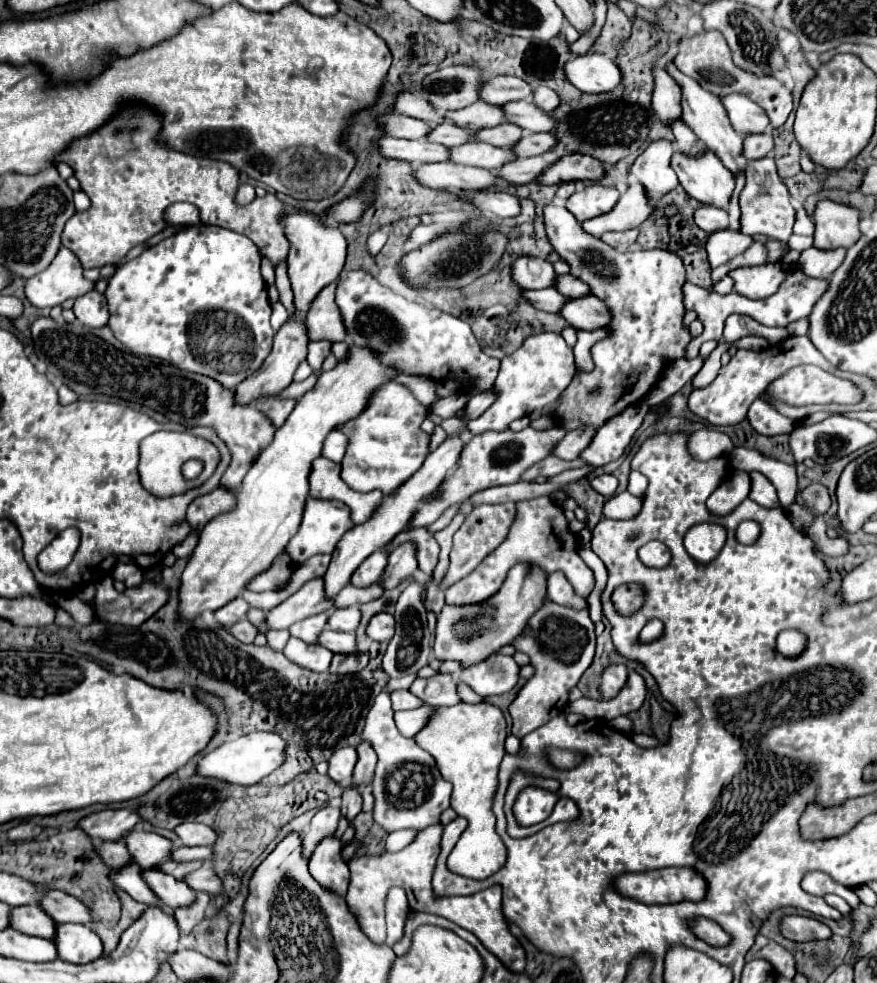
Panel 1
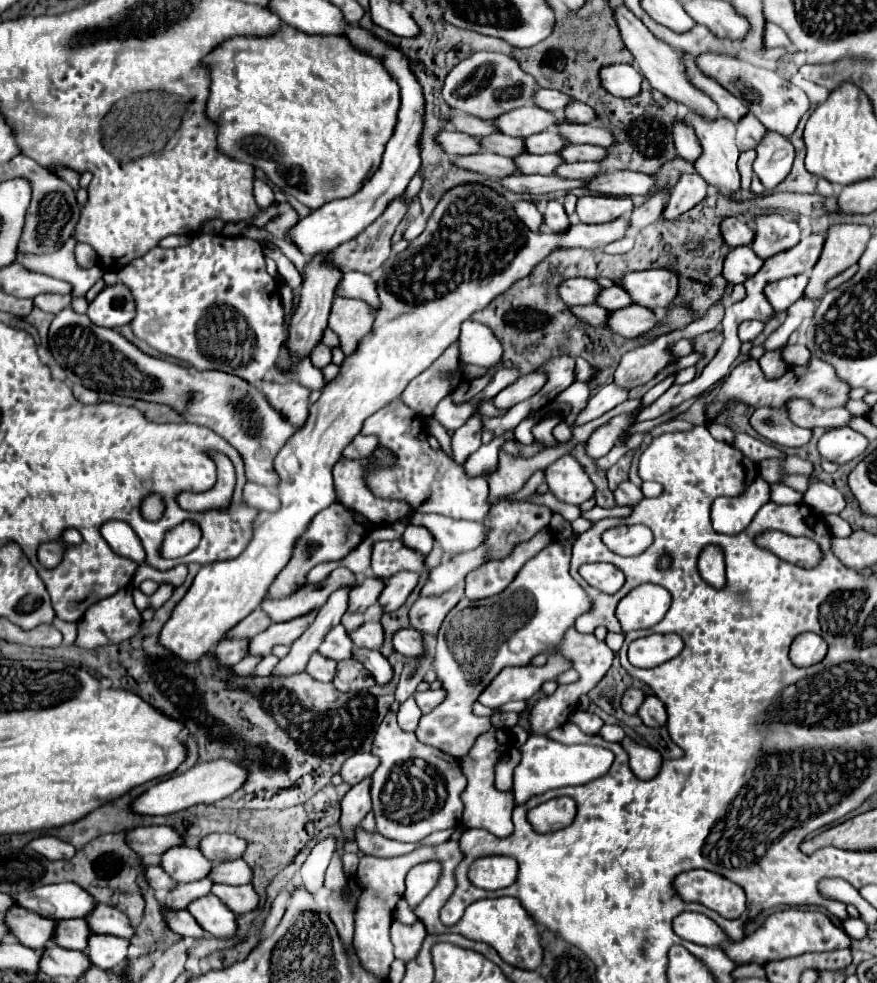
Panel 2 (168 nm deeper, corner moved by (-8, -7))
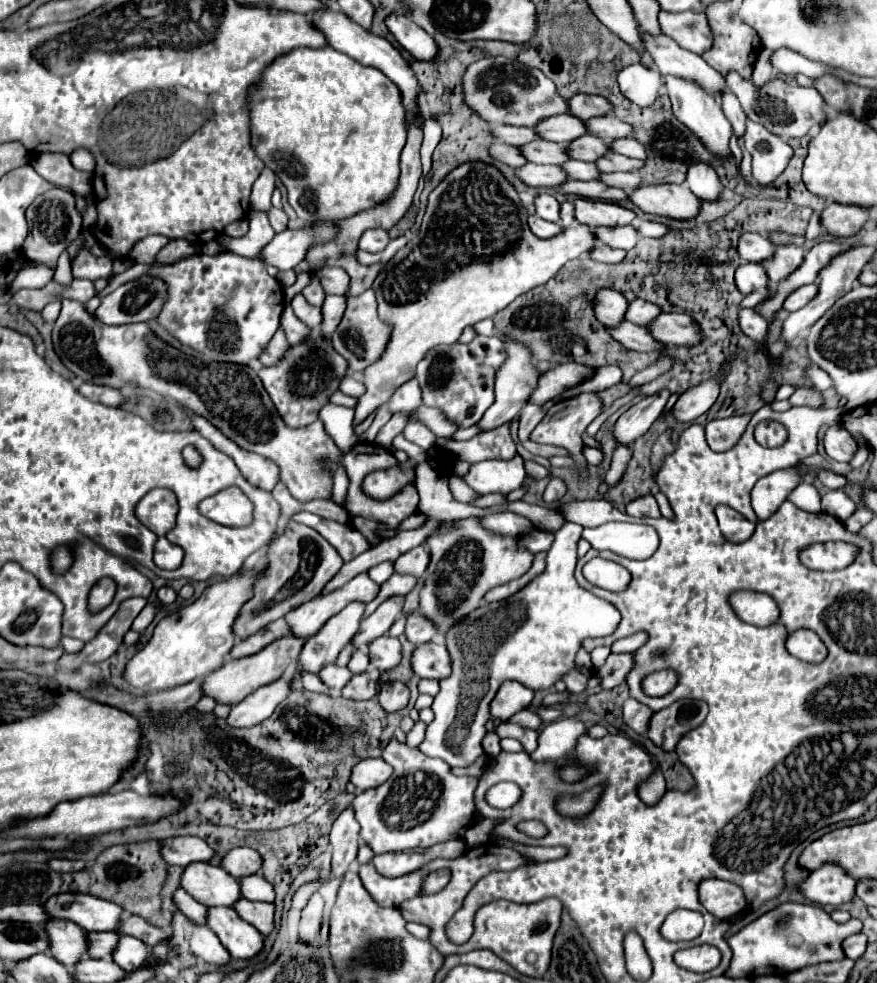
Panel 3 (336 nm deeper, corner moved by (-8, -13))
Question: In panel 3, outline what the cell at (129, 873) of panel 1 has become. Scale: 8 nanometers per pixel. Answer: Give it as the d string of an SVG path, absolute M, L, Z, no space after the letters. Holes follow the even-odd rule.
M195 926L195 932L193 932L189 944L191 944L191 952L209 964L225 966L231 962L231 954L219 942L217 934L211 932L207 926Z

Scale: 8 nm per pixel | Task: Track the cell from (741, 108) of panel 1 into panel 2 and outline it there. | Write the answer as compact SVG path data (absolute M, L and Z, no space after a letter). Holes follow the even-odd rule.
M685 60L685 64L687 64L687 74L689 74L691 82L693 82L699 90L705 90L705 92L717 102L719 112L721 112L723 118L729 118L731 122L737 124L737 118L741 118L741 114L749 114L749 108L747 108L739 98L735 98L733 94L729 94L729 92L727 92L725 88L721 88L715 80L703 76L703 74L699 72L699 68L695 66L693 60Z

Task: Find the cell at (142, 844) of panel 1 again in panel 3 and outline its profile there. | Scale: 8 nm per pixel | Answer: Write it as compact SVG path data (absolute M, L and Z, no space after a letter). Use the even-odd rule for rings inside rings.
M207 862L187 866L181 886L205 906L233 906L241 898L239 880L229 876L223 868Z

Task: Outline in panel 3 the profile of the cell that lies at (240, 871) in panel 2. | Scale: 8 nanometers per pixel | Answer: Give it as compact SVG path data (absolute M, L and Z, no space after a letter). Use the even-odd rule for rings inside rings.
M251 874L241 878L241 894L247 900L257 900L257 902L273 902L275 892L273 886L261 876L261 874Z

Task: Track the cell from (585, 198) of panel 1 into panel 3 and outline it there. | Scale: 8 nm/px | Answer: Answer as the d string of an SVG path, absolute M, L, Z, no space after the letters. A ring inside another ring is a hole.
M577 198L575 202L575 218L589 228L595 226L627 226L633 224L635 212L623 208L615 202L601 202L601 200L587 200Z

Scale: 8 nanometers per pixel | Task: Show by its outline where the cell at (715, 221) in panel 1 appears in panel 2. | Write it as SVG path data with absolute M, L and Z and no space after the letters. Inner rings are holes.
M725 218L719 226L721 230L721 236L725 238L725 242L735 248L735 246L745 246L745 244L751 244L755 232L753 228L749 228L743 220L739 218Z

